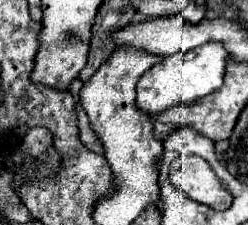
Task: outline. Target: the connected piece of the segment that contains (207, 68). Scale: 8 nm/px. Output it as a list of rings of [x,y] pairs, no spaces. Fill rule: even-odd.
[[[204,44],[190,52],[178,52],[152,66],[136,86],[136,108],[150,116],[158,116],[176,104],[192,106],[198,98],[216,92],[222,86],[226,68],[226,50],[222,44]]]

